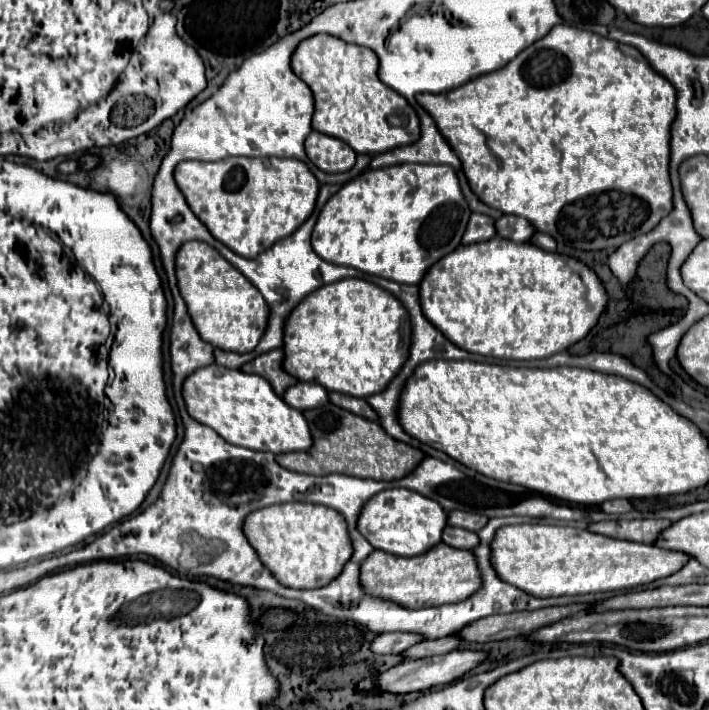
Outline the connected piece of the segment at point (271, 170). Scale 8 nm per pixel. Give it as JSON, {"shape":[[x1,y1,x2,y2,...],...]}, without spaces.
{"shape":[[227,157,217,163,181,161,175,167,175,181,211,235,249,259,255,259,277,239,293,235,313,213,319,195,319,181,303,161,279,157]]}

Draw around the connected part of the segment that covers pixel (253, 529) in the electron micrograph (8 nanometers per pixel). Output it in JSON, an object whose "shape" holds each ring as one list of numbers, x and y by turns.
{"shape":[[283,503,265,507,245,519,243,531,277,581,293,589,319,589,331,583,333,577,339,577,353,555,349,531,341,513,313,503]]}

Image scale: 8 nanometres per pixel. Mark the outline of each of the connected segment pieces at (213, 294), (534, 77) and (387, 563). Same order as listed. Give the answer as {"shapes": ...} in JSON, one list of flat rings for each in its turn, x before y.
{"shapes":[[[187,241,177,253,177,281,201,339,235,353,251,353,259,345,269,323,269,307,259,289,221,259,221,253,203,241]],[[561,23,561,25,555,25,547,37,539,39,537,43,533,43,531,47,521,51,503,69,493,71,489,75,481,75,453,91,447,91,447,93,435,93,435,95,421,93,421,95,417,95,417,103,429,111,429,115,435,119,441,135,455,149,457,157,463,163,463,171,469,179,469,185,481,201,503,213,525,217,529,223,535,225,537,231,549,233,551,237,555,237,557,243,565,243,573,249,583,249,583,251,619,247,637,235,649,233,653,227,657,227,657,223,665,215,669,215,669,211,673,211,673,187,671,187,671,179,669,179,669,159,671,159,669,143,671,143,671,123,677,117,677,113,675,113,677,111,677,91,631,45,623,45,619,41,601,37,597,33]],[[439,543,425,555,417,557,397,557,385,551,373,551,361,565,361,585,369,595,391,599,409,609,465,601,469,595,475,595,481,589,481,583,483,579,473,551,449,547,445,543]]]}

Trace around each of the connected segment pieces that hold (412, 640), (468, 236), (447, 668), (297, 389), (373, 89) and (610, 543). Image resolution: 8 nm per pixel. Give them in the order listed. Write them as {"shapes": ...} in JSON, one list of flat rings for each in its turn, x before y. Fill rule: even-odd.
{"shapes":[[[383,633,375,637,373,641,373,651,375,653,403,653,411,645,417,645,421,635,411,635,411,633]],[[473,213,463,237,463,243,475,243,475,241,485,241,497,235,495,229,495,219,489,215,481,215,481,213]],[[461,649,461,651,451,651,445,655,433,655,433,657,425,657,425,659,407,659,405,663,381,673,379,687,383,691,391,691,391,693,411,693,411,691,423,691,423,689,429,689,435,685,449,685,449,683,461,679,471,669,475,669,477,665,481,665,487,657,489,657,487,651]],[[297,383,295,387,289,387,289,391,283,395,283,399,299,409,313,409,313,407,325,407,329,403,329,393,317,383]],[[315,35,297,47,291,67,315,95,313,129,345,141,355,153,377,155,405,143,415,143,417,135,421,135,415,109,403,95,379,79,375,51,345,43,333,35]],[[533,523,501,527,495,533,491,549,497,575,505,583,521,587,521,591,529,591,537,597,635,589,681,571,681,567,685,567,685,563,691,559,681,551,667,551,659,549,657,545,611,539,587,529]]]}

